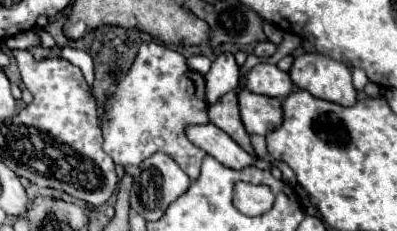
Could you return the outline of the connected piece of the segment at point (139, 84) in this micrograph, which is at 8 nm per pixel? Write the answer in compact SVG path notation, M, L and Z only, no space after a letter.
M154 41L142 43L130 71L114 85L114 91L106 95L100 123L104 137L102 149L120 167L136 167L156 151L164 151L176 159L190 179L198 179L200 163L206 153L188 141L184 127L208 123L204 87L204 77L190 71L178 51Z

